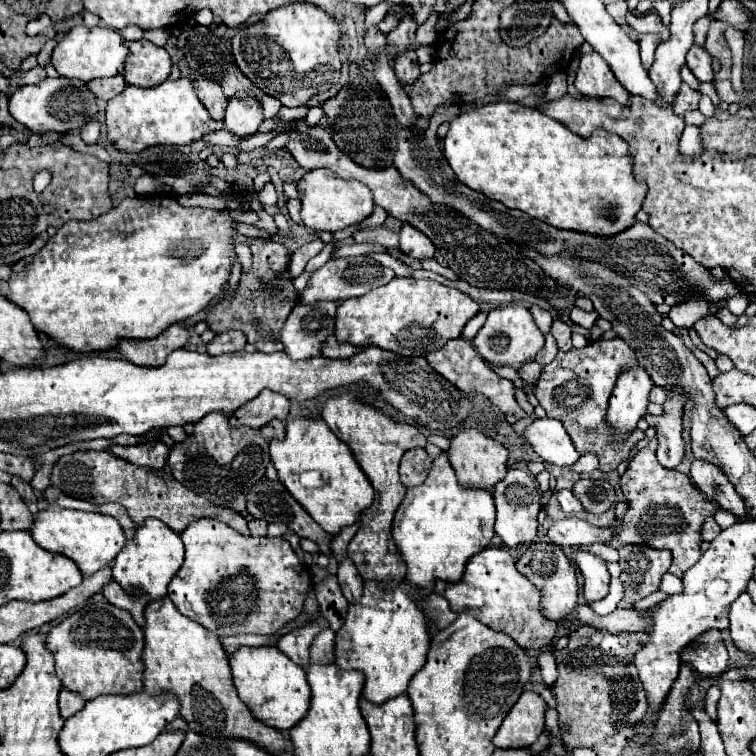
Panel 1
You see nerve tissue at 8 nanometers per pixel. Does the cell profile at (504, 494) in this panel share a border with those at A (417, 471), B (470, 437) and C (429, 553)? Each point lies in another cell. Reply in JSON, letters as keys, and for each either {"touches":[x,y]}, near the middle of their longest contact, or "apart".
{"A":"apart","B":{"touches":[500,479]},"C":{"touches":[495,511]}}

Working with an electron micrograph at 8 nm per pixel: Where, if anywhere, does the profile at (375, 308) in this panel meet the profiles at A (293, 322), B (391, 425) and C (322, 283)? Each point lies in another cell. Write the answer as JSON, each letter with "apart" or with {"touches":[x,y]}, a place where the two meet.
{"A":{"touches":[335,318]},"B":"apart","C":{"touches":[368,291]}}

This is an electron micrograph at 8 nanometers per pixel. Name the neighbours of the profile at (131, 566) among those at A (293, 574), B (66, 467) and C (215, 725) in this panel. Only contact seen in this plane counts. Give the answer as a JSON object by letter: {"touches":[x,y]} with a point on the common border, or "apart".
{"A":{"touches":[180,565]},"B":{"touches":[161,521]},"C":{"touches":[158,598]}}

